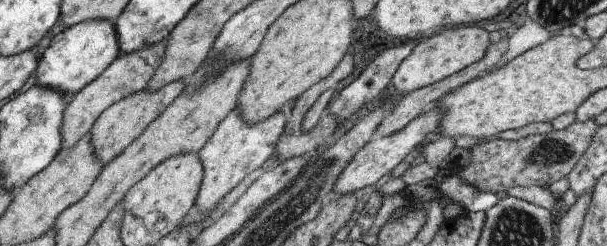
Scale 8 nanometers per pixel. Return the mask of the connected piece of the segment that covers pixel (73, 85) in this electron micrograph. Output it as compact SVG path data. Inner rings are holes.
M85 20L54 36L45 49L37 66L36 83L41 88L59 90L71 98L105 72L119 56L119 42L115 34L115 23L109 20Z

